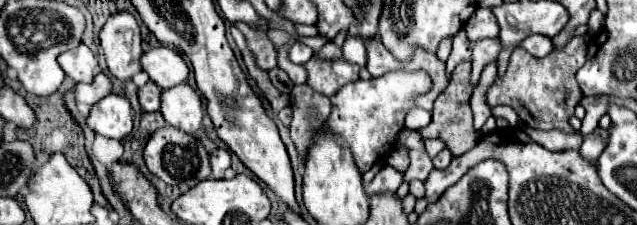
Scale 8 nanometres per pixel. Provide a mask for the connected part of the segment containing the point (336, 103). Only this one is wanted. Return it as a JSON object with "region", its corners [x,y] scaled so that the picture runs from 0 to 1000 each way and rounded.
{"region":[[[619,316],[597,351],[562,351],[546,369],[518,431],[521,502],[509,547],[509,573],[518,600],[531,600],[543,627],[565,769],[575,769],[600,689],[612,680],[622,627],[622,582],[634,564],[634,511],[650,476],[650,431],[669,413],[675,378],[678,369],[666,316]]]}

